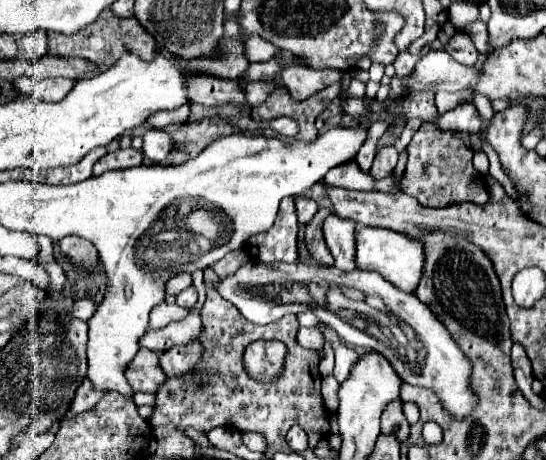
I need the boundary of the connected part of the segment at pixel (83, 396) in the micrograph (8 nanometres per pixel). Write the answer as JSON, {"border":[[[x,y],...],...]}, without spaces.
{"border":[[[84,380],[84,382],[80,384],[80,388],[76,390],[76,398],[72,400],[72,406],[70,406],[68,414],[64,414],[62,420],[70,420],[72,416],[76,416],[76,414],[80,414],[80,412],[90,410],[92,406],[96,406],[96,402],[98,402],[102,396],[104,396],[102,392],[92,392],[90,380]]]}

